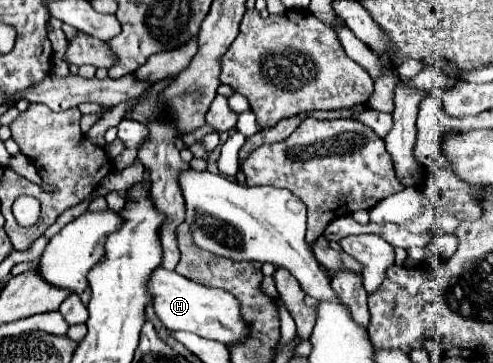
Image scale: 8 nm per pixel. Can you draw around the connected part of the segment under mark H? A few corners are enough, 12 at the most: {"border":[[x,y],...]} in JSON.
{"border":[[157,268],[159,320],[227,346],[251,328],[227,290]]}

